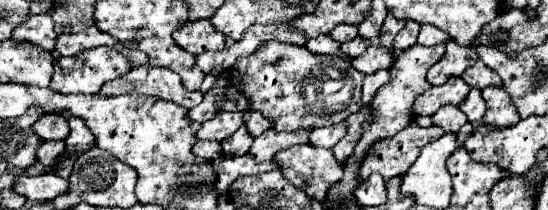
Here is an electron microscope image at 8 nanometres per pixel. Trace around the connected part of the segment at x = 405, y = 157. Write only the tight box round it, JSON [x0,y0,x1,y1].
[359,121,445,181]

